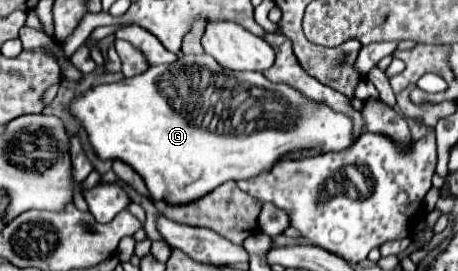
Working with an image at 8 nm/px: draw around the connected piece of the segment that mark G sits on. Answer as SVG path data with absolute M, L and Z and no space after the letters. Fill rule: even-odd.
M209 54L179 56L173 64L151 66L133 78L93 86L71 100L69 114L83 126L93 152L101 160L121 160L129 164L145 180L153 198L163 198L165 202L193 202L227 180L253 178L255 174L269 170L273 162L291 150L315 148L335 152L353 142L351 120L347 116L335 114L323 104L305 100L297 90L291 90L291 86L273 84L259 72L227 70ZM267 92L271 92L273 98L287 100L289 112L281 114L275 100L267 100Z

